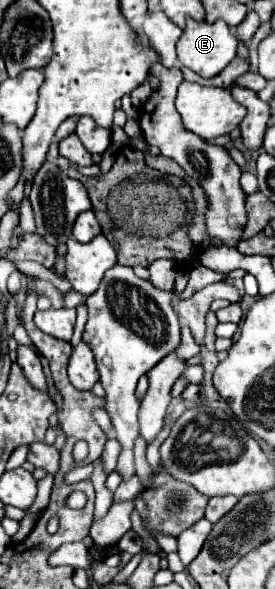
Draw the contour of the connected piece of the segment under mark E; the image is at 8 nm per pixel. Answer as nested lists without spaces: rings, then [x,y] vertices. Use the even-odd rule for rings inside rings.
[[[188,18],[186,28],[176,44],[178,60],[204,78],[212,78],[212,76],[220,74],[228,66],[228,62],[232,62],[232,58],[236,56],[236,48],[238,48],[238,40],[224,20],[208,24],[208,22],[196,22],[196,20]]]

